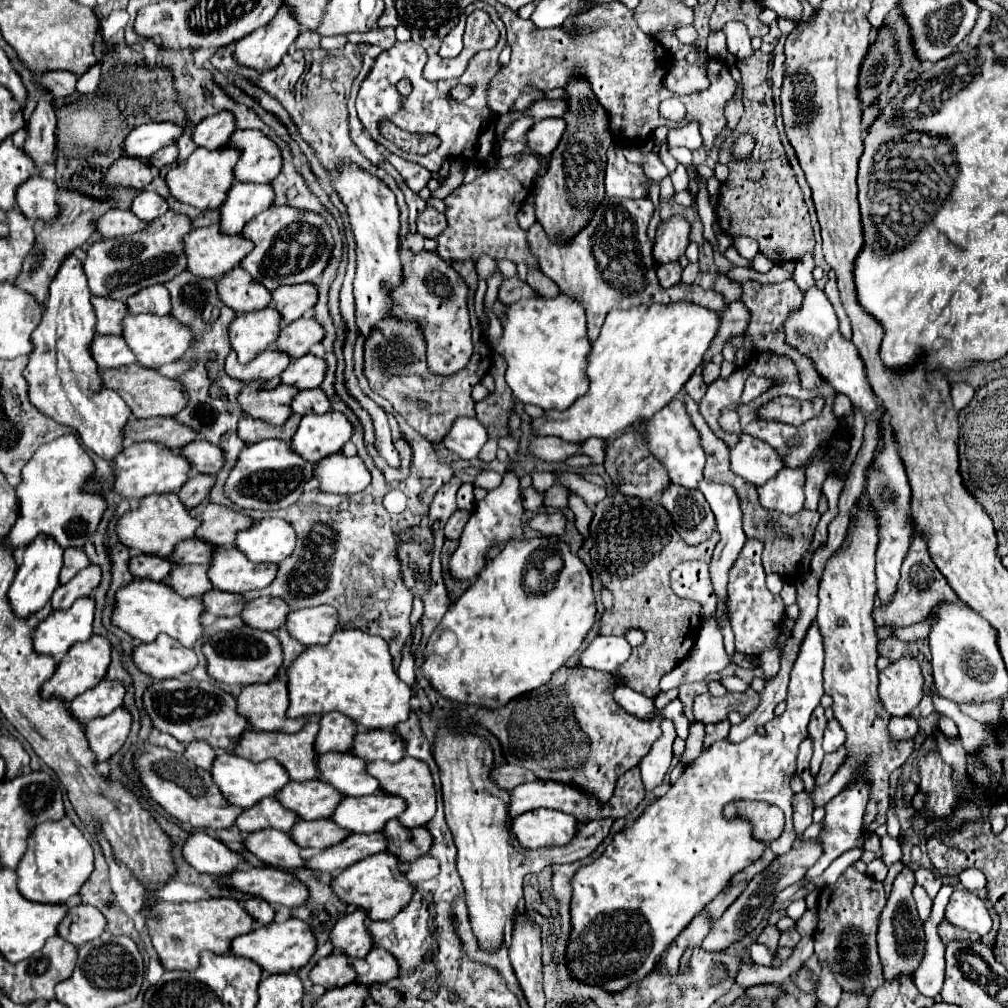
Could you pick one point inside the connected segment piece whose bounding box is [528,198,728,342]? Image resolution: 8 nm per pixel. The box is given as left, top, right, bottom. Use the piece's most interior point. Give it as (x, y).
(609, 265)

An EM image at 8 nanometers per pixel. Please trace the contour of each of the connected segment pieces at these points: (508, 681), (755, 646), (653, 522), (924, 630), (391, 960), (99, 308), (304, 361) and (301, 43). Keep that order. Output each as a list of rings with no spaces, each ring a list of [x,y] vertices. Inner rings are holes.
[[[522,538],[508,540],[504,550],[478,574],[478,580],[450,606],[446,616],[440,622],[440,630],[452,630],[458,638],[458,644],[448,652],[438,652],[432,638],[424,650],[426,662],[422,666],[424,676],[430,684],[446,698],[454,702],[480,704],[488,708],[502,706],[516,698],[518,694],[536,690],[544,686],[550,676],[566,664],[566,660],[582,646],[584,638],[596,622],[596,598],[594,598],[594,580],[588,566],[570,552],[566,542],[556,538]],[[536,550],[554,550],[562,558],[562,568],[556,574],[554,588],[550,592],[530,592],[524,586],[524,572],[530,556]]]
[[[748,540],[730,570],[730,626],[736,636],[736,652],[758,658],[768,648],[776,648],[776,640],[780,636],[780,614],[784,610],[784,602],[780,596],[770,594],[766,588],[766,574],[760,562],[762,542]]]
[[[616,492],[596,504],[588,548],[594,568],[600,572],[602,584],[614,596],[614,608],[602,616],[600,634],[624,636],[624,632],[632,626],[646,632],[644,644],[632,648],[626,666],[616,670],[616,676],[624,678],[632,690],[654,698],[658,694],[660,678],[676,668],[692,650],[700,628],[702,606],[700,602],[678,598],[670,590],[670,572],[684,560],[708,560],[719,541],[720,534],[715,530],[708,540],[698,546],[682,542],[680,534],[674,530],[670,512],[658,502],[658,496],[640,500]]]
[[[930,616],[926,620],[917,624],[898,628],[893,633],[893,636],[896,636],[898,639],[905,643],[910,643],[918,639],[925,639],[928,637],[928,634],[931,631],[933,621],[933,617]]]
[[[372,948],[364,958],[352,958],[350,964],[356,970],[356,982],[362,984],[374,984],[374,982],[392,982],[398,978],[400,974],[400,964],[398,958],[394,958],[394,954],[390,954],[388,950],[382,948]]]
[[[92,296],[92,306],[98,318],[98,334],[122,334],[122,320],[128,314],[126,302],[118,302],[112,298]]]
[[[306,354],[290,362],[290,366],[282,372],[282,382],[292,384],[298,390],[308,390],[320,386],[324,374],[326,374],[326,360],[314,354]]]
[[[302,32],[300,34],[300,38],[294,42],[294,48],[298,48],[298,50],[316,50],[316,48],[320,48],[320,34],[316,34],[316,32]]]

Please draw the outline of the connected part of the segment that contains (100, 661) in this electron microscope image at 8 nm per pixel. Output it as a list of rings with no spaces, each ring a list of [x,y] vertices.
[[[92,634],[86,642],[76,642],[66,652],[66,656],[58,662],[54,676],[42,686],[42,696],[58,696],[58,698],[70,702],[72,698],[82,694],[84,690],[94,688],[106,676],[110,660],[112,660],[112,644],[106,636]]]

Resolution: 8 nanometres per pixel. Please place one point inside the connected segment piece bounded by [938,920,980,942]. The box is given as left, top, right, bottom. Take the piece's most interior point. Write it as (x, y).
(947, 932)

